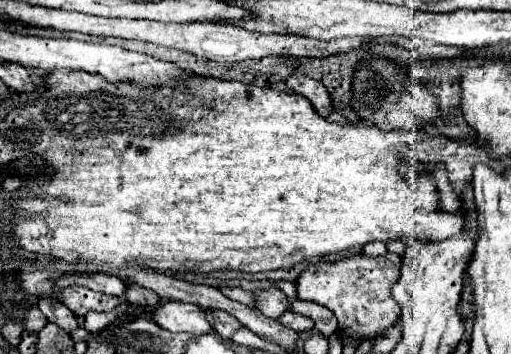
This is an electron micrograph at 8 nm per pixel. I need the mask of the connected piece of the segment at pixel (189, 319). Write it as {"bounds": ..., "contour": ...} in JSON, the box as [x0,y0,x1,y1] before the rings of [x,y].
{"bounds":[152,301,214,335],"contour":[[[166,301],[154,311],[152,319],[168,331],[186,331],[196,335],[214,331],[214,327],[208,321],[208,309],[192,303]]]}

